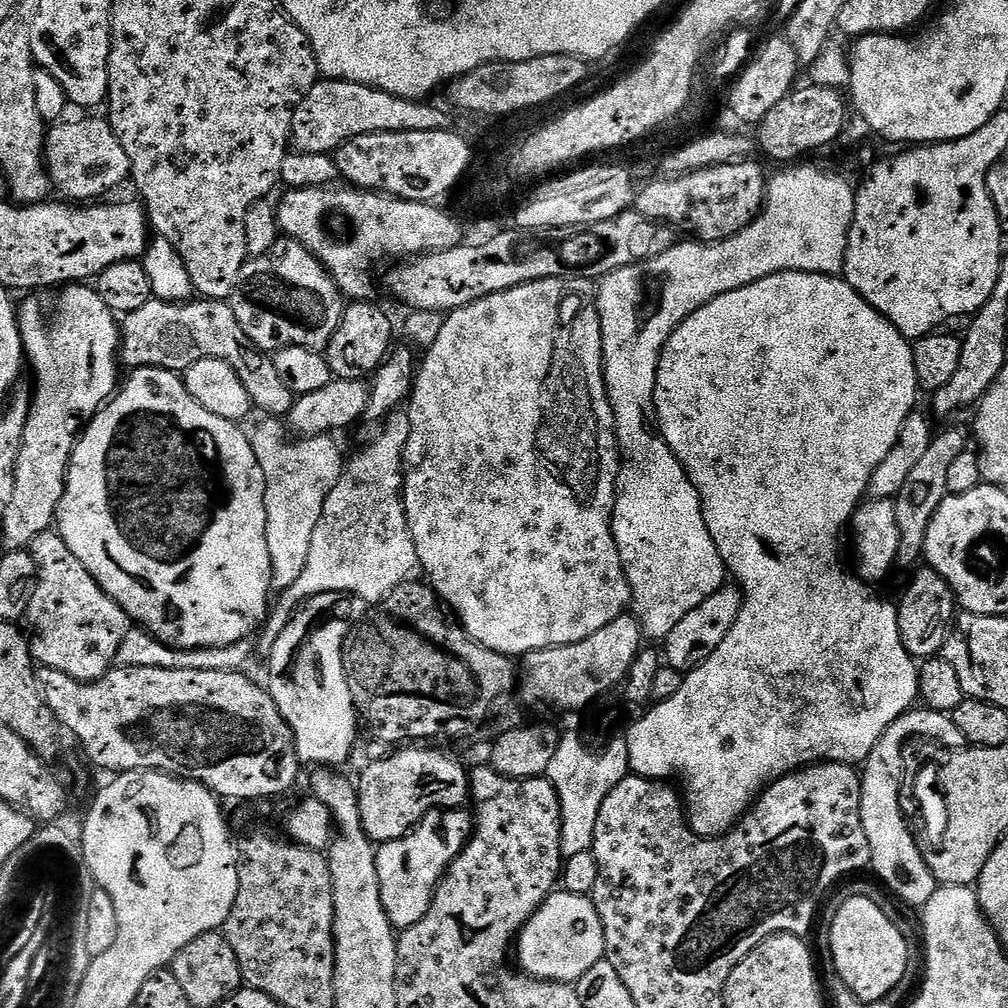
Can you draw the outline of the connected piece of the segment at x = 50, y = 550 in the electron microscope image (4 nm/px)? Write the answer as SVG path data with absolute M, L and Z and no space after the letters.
M59 531L38 534L30 545L36 563L36 588L30 598L26 624L32 627L32 658L37 665L62 670L75 680L102 678L116 664L118 646L130 627L128 615L98 586L98 582L70 554Z

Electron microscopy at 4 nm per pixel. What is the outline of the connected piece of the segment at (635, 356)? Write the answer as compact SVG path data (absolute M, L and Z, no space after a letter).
M600 324L602 340L608 340L604 347L604 385L614 414L616 443L621 459L620 473L616 476L612 533L632 591L631 615L635 616L649 641L663 642L668 639L670 630L674 630L674 626L678 626L678 622L682 622L682 618L694 610L694 606L702 606L710 594L725 587L726 569L718 554L718 546L714 546L710 538L710 530L706 530L706 518L698 490L694 490L686 470L670 446L666 446L664 437L657 434L654 390L660 352L654 348L654 336L640 334L638 330L622 332L618 326L620 324Z

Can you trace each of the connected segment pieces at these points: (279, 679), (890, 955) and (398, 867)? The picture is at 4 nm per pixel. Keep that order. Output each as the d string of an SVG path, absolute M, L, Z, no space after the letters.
M339 592L315 596L293 615L292 621L282 630L278 642L274 642L274 650L266 658L268 664L266 687L292 731L296 743L296 757L301 765L340 766L336 764L344 764L352 756L352 747L356 744L358 713L344 673L344 644L365 612L366 605L357 596Z
M852 896L832 916L832 925L828 928L828 948L832 951L832 964L835 975L850 986L850 990L859 1000L867 1004L881 1000L892 994L894 986L909 975L908 960L910 953L898 926L878 906L874 906L872 896Z
M437 810L426 814L423 820L405 836L377 847L378 886L382 890L382 906L390 918L393 929L403 930L424 920L432 905L436 888L440 885L440 879L448 872L448 867L452 865L454 858L458 858L458 854L468 845L468 839L474 831L473 813L464 811Z

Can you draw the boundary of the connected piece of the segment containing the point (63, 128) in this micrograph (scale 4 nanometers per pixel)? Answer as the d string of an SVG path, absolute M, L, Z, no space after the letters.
M107 119L100 120L72 120L69 124L56 122L47 129L44 137L44 167L48 169L48 179L51 187L61 192L61 197L72 202L92 202L103 192L116 188L120 183L129 179L132 167L126 158L126 150L122 146L120 137L114 134Z

